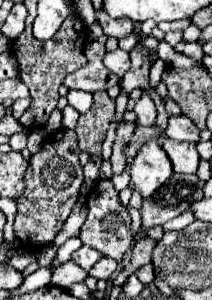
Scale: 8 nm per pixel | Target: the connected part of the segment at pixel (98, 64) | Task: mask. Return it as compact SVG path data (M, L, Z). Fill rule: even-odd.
M102 35L100 39L96 39L90 47L84 49L84 55L88 59L88 63L78 69L76 73L68 75L64 79L64 85L68 89L82 89L82 91L100 91L100 89L110 89L112 85L118 85L120 77L116 77L114 73L110 73L104 63L102 63L102 57L104 57L104 43L106 43L106 37Z

